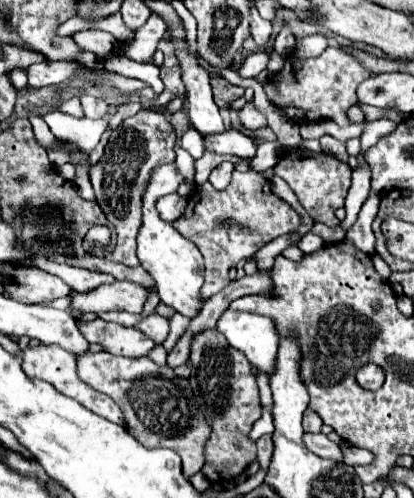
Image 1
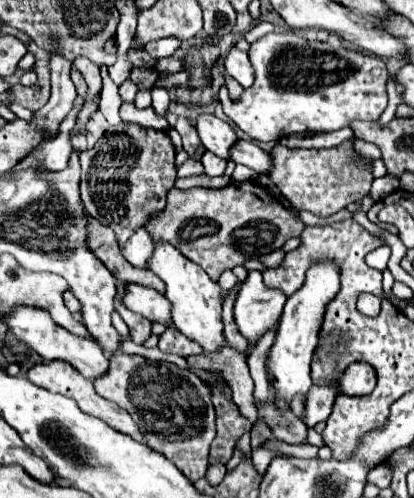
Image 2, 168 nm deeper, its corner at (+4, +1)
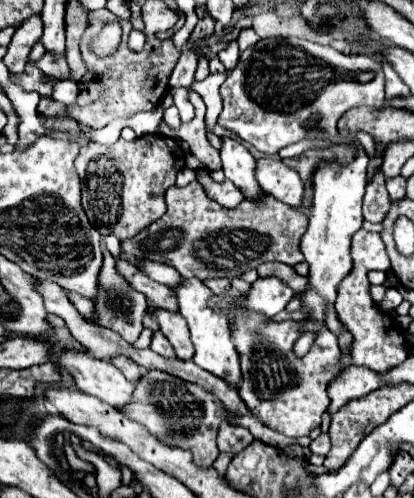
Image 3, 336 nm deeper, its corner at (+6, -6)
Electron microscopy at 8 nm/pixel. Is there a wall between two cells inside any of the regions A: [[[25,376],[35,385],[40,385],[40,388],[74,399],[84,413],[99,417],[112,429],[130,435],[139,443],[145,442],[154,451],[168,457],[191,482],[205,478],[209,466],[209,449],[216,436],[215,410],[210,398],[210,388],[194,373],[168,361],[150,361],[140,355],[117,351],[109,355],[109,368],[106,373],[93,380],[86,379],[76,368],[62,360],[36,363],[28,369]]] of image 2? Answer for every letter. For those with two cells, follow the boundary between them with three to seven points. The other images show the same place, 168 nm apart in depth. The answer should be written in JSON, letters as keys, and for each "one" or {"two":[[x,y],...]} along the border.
{"A":{"two":[[93,380],[92,386],[101,396],[114,402],[129,414],[145,441]]}}

